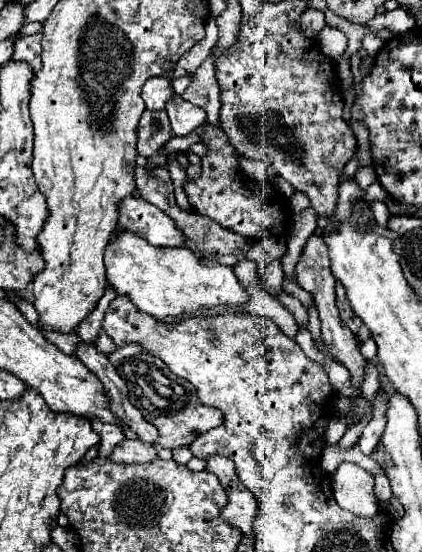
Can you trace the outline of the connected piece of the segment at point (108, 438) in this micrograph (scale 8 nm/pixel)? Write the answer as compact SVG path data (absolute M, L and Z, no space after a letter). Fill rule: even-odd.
M92 422L92 430L96 434L100 434L100 448L98 448L98 458L108 458L110 452L114 450L114 446L124 440L122 428L114 426L114 424L104 424L104 422Z

